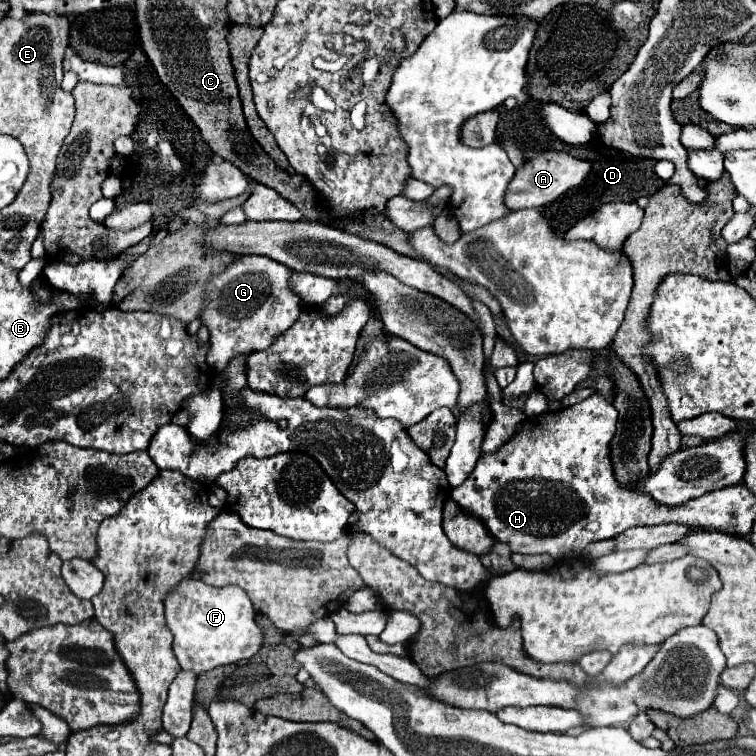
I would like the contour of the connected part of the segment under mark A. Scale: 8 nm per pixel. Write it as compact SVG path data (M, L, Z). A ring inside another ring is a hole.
M540 151L536 157L528 159L522 169L516 171L512 183L508 185L504 203L512 211L548 205L556 201L560 195L564 195L568 189L578 187L588 173L590 173L590 163L584 159L576 159L564 151Z

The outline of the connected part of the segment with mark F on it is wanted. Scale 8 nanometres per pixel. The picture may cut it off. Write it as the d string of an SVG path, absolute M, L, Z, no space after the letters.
M192 577L184 579L176 587L172 587L172 591L168 593L166 603L164 603L164 615L166 615L166 625L168 625L170 633L174 635L176 659L178 659L182 671L192 671L194 675L206 673L220 665L250 659L258 653L258 649L262 645L262 631L254 621L256 613L252 609L252 603L248 601L248 595L244 593L244 589L240 589L236 585L212 587L200 579L192 579Z

